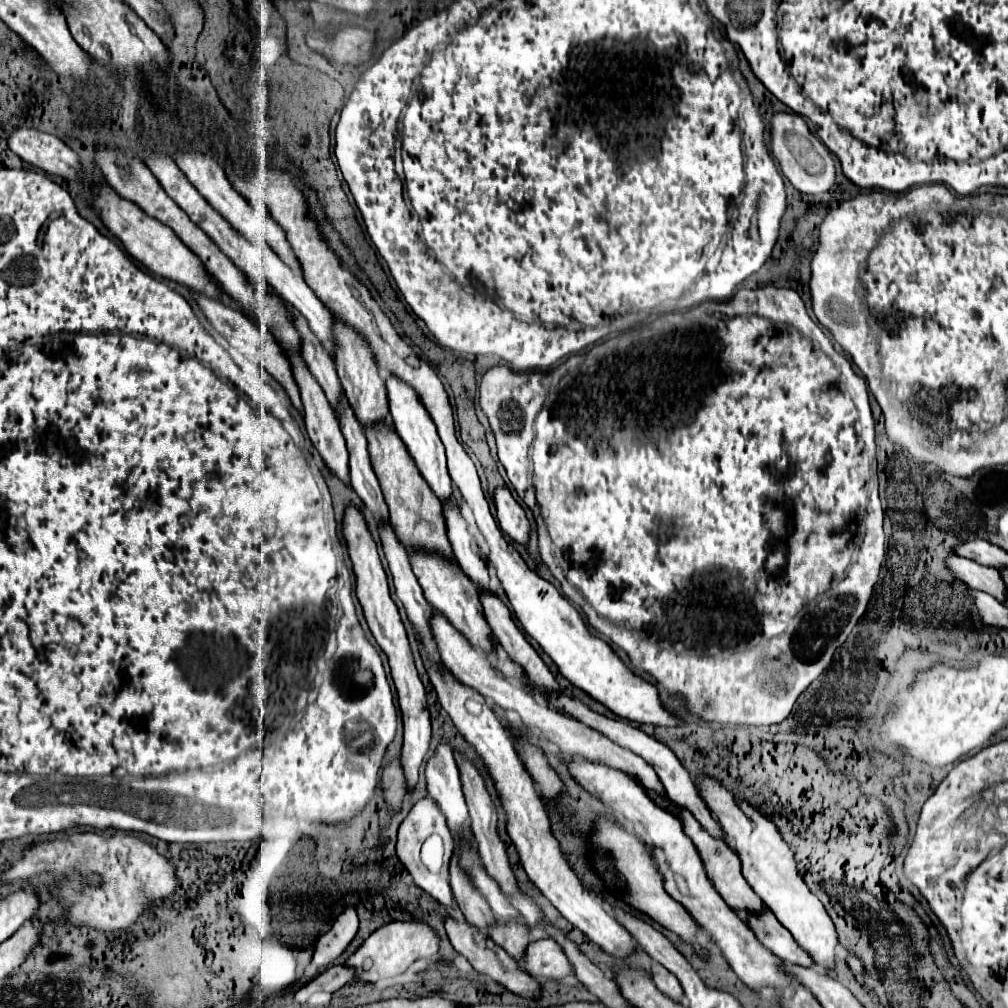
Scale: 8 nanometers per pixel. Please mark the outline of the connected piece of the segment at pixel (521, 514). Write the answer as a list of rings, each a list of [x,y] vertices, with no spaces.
[[[506,486],[496,488],[494,504],[496,504],[496,518],[502,532],[508,534],[514,542],[526,546],[530,540],[530,522],[526,518],[524,508],[514,500],[514,496]]]

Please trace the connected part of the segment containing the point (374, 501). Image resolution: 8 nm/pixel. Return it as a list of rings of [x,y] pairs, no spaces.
[[[344,402],[344,406],[340,408],[338,424],[340,424],[340,430],[344,434],[348,452],[350,452],[352,488],[362,498],[362,502],[372,510],[372,514],[376,518],[386,520],[388,518],[388,506],[384,502],[378,478],[370,466],[364,428],[360,426],[360,422],[356,422],[356,414],[352,414],[352,406],[348,406],[348,402]]]

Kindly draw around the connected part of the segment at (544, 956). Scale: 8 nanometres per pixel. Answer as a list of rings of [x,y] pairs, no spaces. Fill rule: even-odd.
[[[544,938],[544,942],[530,942],[526,946],[524,958],[518,962],[530,976],[534,978],[550,978],[550,980],[562,980],[568,976],[574,976],[572,966],[568,958],[564,956],[562,948],[550,940]]]

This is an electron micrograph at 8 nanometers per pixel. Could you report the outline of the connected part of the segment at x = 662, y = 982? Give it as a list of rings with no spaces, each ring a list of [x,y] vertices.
[[[654,962],[654,964],[652,964],[652,978],[654,978],[656,986],[658,986],[664,994],[668,994],[670,998],[678,1000],[678,996],[682,994],[682,986],[680,986],[678,978],[676,978],[670,970],[664,970],[664,966],[660,966],[658,962]]]

